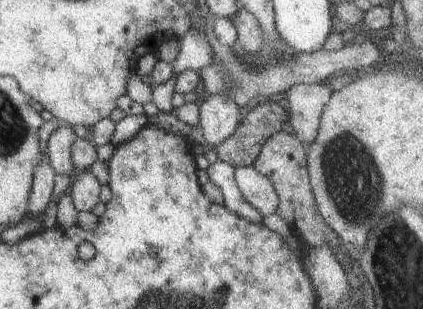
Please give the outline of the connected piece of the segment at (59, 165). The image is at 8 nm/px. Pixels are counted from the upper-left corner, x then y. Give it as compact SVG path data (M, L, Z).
M66 123L59 124L58 128L49 136L48 156L52 168L57 174L73 176L76 173L72 164L71 150L74 140L78 138L72 127Z

